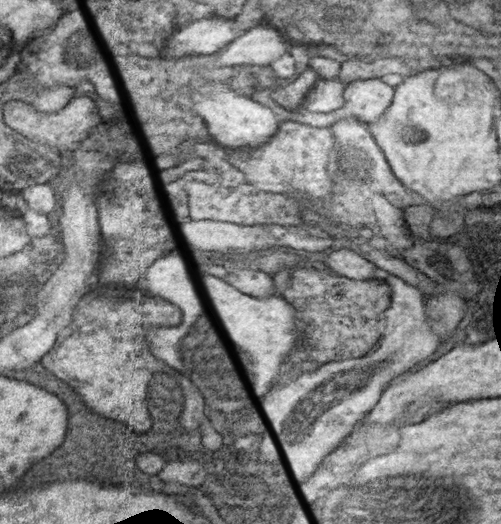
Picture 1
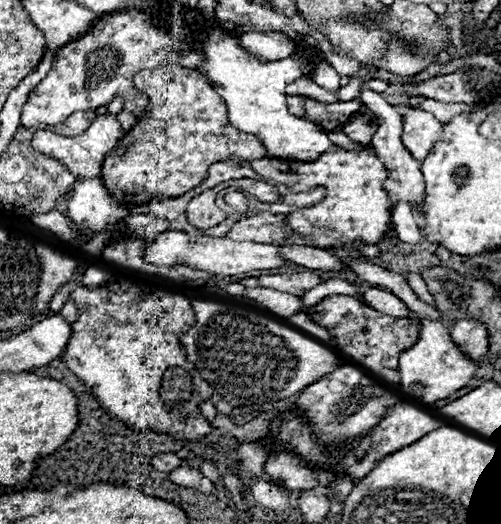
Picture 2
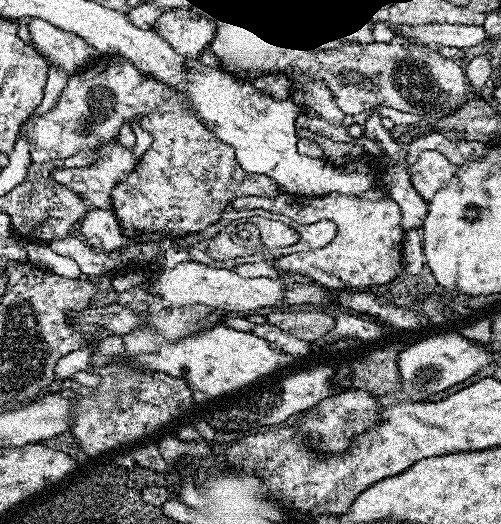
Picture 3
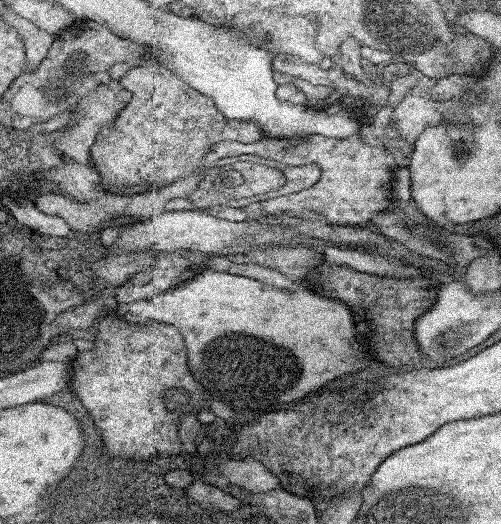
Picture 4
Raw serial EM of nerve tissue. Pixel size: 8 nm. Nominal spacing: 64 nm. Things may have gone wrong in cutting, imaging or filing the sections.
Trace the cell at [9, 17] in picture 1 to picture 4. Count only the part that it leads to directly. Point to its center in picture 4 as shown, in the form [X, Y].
[49, 15]

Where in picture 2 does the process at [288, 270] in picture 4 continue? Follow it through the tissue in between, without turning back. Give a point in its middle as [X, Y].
[297, 283]

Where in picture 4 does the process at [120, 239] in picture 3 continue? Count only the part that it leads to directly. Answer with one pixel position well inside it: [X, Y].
[74, 177]

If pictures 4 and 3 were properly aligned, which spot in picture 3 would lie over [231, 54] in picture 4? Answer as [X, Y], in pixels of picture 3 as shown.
[255, 106]

